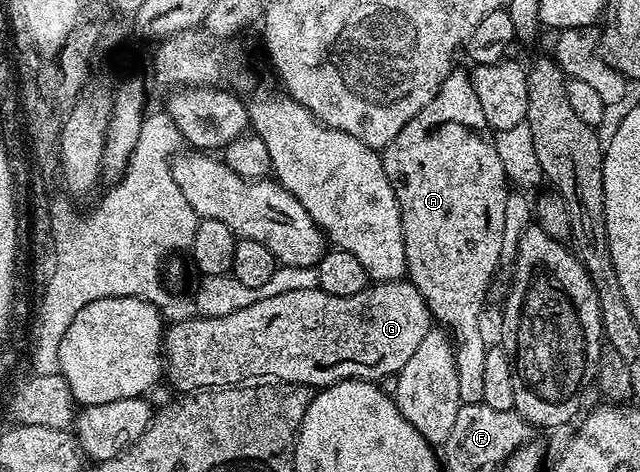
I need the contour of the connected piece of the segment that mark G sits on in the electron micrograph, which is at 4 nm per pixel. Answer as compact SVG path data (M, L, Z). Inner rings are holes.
M407 280L394 282L377 282L370 284L358 296L330 296L330 292L322 292L318 288L302 288L302 292L282 292L282 296L269 296L267 300L258 300L258 304L250 304L250 308L242 308L242 312L230 312L230 316L221 318L187 318L181 322L171 323L164 331L162 358L166 363L166 382L176 392L191 392L193 390L211 390L218 386L238 386L249 380L279 380L293 382L313 388L332 386L336 382L345 382L357 378L363 382L376 382L380 378L391 379L418 352L418 344L426 337L426 332L433 329L434 319L428 310L422 292L414 283Z

